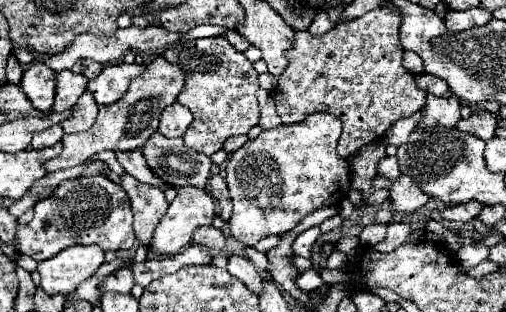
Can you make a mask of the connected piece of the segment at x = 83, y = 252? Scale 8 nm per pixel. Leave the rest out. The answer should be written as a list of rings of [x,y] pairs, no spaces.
[[[72,246],[38,264],[42,290],[50,296],[72,294],[86,278],[90,278],[104,262],[104,252],[98,246]]]

